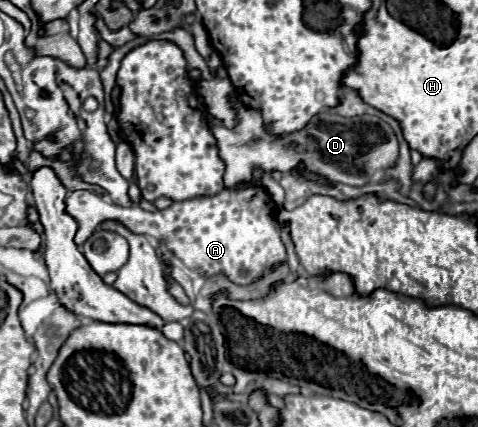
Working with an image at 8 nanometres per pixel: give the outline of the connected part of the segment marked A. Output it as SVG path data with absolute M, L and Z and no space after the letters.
M254 184L224 188L216 196L174 202L170 208L160 212L146 212L138 204L132 208L122 208L118 204L110 206L110 202L104 202L102 196L90 190L68 192L64 202L68 214L78 222L74 238L76 246L82 246L104 220L116 220L134 234L148 234L164 242L164 246L172 250L174 256L178 256L190 270L202 276L224 272L236 284L252 282L266 268L286 258L276 218L272 216L272 200L264 188Z

